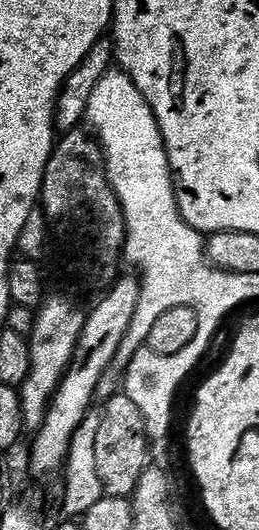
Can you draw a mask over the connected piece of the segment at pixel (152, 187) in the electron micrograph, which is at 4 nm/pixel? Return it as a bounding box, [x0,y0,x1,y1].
[86,67,231,374]

